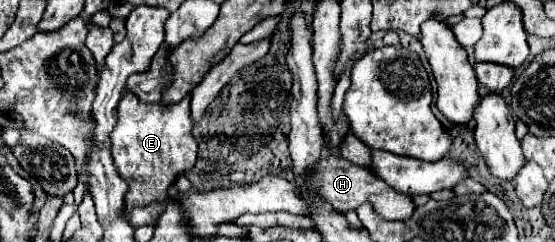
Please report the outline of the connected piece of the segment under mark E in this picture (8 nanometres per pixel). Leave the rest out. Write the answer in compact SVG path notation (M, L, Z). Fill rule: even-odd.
M124 94L118 104L118 124L112 132L112 156L114 164L122 178L128 182L128 192L124 196L128 210L132 206L146 206L148 202L160 202L160 198L168 198L168 188L176 182L182 172L188 172L196 164L198 144L192 136L192 120L190 120L190 98L184 98L178 104L162 106L162 104L142 104L134 94Z

